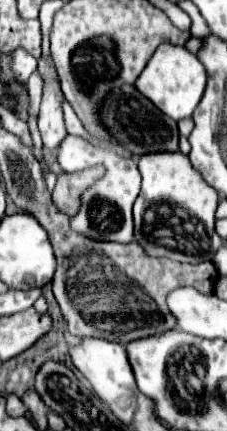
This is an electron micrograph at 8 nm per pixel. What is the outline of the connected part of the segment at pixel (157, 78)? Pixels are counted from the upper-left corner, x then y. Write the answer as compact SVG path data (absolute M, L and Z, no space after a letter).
M161 44L151 60L147 62L145 70L141 72L141 76L137 78L135 86L137 90L147 96L163 114L167 114L173 120L183 120L183 118L191 118L193 110L197 108L203 90L207 84L207 74L205 74L205 66L199 62L199 58L195 54L191 54L185 46L171 46L171 44Z

